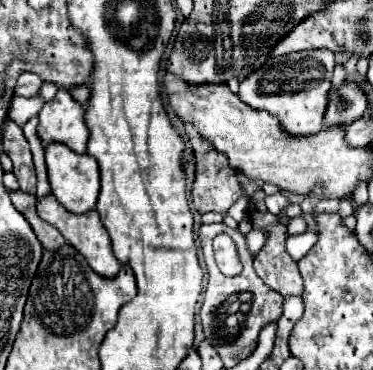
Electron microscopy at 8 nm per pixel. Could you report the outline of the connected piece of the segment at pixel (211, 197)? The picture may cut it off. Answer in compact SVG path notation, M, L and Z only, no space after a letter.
M190 122L184 124L184 130L190 136L190 144L192 144L194 156L196 156L196 180L192 186L192 200L194 200L196 210L200 214L226 212L240 198L240 192L242 192L242 186L238 182L238 170L232 168L228 162L228 156L216 152L216 148L210 146L210 142L206 138L202 138L200 132Z

